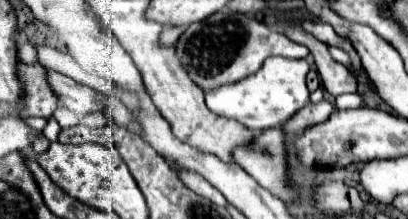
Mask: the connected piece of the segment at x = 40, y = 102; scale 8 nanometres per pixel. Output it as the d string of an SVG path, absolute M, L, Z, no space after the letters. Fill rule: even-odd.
M20 63L20 77L24 77L24 83L28 89L22 101L22 115L26 117L50 115L50 111L58 107L58 95L48 85L46 67L40 63L36 65Z

